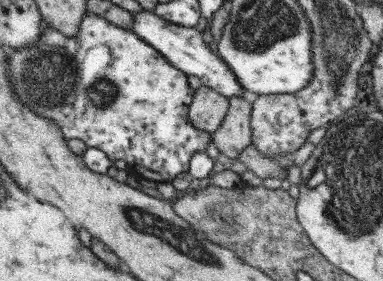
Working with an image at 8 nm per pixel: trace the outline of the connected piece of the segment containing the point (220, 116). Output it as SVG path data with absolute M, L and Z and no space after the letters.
M201 85L197 88L194 103L190 106L190 120L194 127L213 135L217 132L230 111L230 99Z

